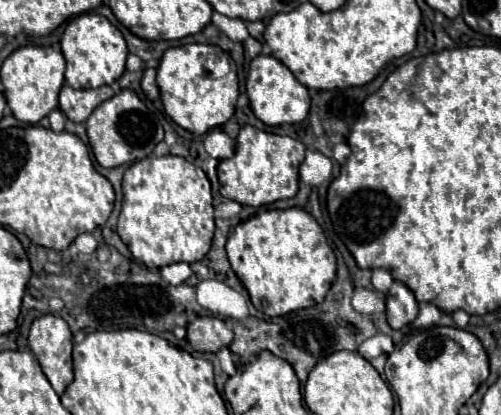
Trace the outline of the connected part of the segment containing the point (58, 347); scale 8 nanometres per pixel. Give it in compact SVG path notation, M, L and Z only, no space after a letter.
M43 315L35 319L29 331L29 349L37 357L55 393L63 395L65 387L73 381L73 337L69 325L57 315Z

